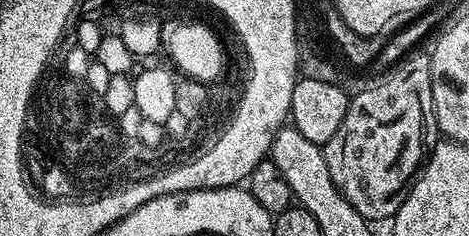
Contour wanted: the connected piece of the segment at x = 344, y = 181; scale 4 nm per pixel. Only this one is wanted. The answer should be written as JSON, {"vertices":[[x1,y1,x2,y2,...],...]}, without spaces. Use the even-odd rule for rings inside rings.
{"vertices":[[413,52,404,57,382,77,385,78,382,82,359,91,357,95,354,93,349,99,347,116,343,116,343,124,339,124,339,132,335,132,335,136,331,136,331,140,323,147,331,180,337,185,342,196,351,200,351,208,355,208,355,212,370,220,389,220,399,212,403,200,407,200,411,188,417,183,417,175,424,167,429,153,439,141,431,96,429,54,417,53]]}

